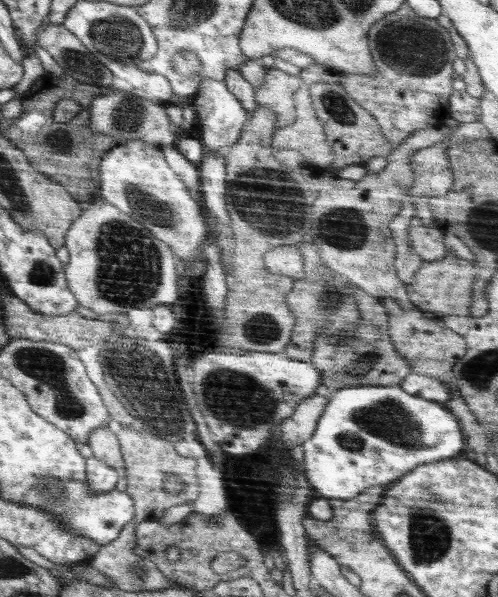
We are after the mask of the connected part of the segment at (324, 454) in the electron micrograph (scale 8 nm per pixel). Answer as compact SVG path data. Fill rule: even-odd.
M398 385L339 389L312 437L301 443L311 495L352 499L368 487L392 485L416 465L458 458L466 441L458 417L441 402L410 395Z

